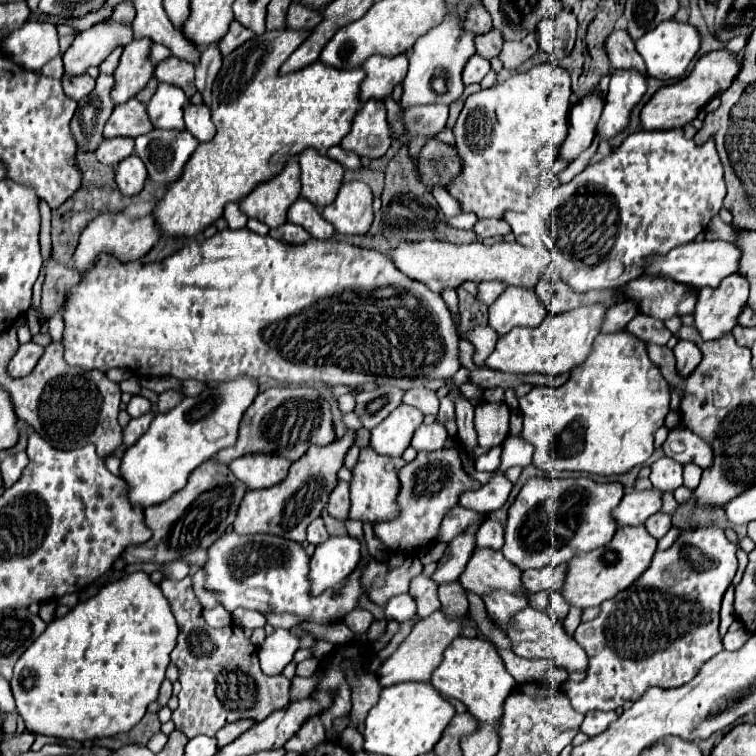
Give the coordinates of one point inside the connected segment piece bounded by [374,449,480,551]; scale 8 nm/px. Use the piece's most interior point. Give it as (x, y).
(431, 484)

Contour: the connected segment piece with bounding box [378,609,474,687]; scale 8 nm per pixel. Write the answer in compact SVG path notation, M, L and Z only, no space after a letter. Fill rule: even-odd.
M438 609L436 613L432 613L426 619L420 619L414 625L412 633L400 643L400 647L382 663L382 667L378 671L378 683L380 683L380 687L390 687L390 685L396 685L396 683L406 683L406 681L418 681L418 683L430 681L432 671L442 661L444 649L448 647L448 643L452 639L458 637L462 623L466 623L466 625L472 623L474 625L474 621L472 619L466 619L466 617L456 619L456 621L450 621L450 619L444 617L442 609Z

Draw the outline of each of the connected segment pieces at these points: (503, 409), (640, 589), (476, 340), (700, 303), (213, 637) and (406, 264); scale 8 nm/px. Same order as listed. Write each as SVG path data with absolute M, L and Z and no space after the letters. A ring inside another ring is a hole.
M484 403L474 410L474 427L480 447L490 449L508 437L510 409L506 403Z
M712 525L712 527L682 529L680 537L674 541L670 549L654 553L654 559L648 571L644 571L638 577L638 583L632 583L626 591L602 603L596 619L578 625L574 639L582 649L586 649L588 675L582 683L564 685L564 691L570 697L572 705L580 713L588 713L594 709L614 711L622 707L626 701L634 703L650 687L672 689L672 687L680 687L688 683L690 679L694 679L702 663L706 663L708 659L712 659L716 653L724 649L718 637L718 623L720 623L718 615L720 615L722 597L726 589L730 587L736 575L736 569L738 569L736 551L738 551L738 545L728 541L720 527ZM670 597L686 599L690 603L698 603L700 607L678 607L678 613L672 615Z
M474 327L472 331L468 331L466 339L474 345L474 365L482 367L484 359L494 351L496 345L496 331L490 327Z
M732 275L722 281L718 289L698 291L694 307L694 327L702 341L718 341L732 333L738 325L742 309L748 305L748 283L742 275Z
M164 577L158 585L164 597L170 603L170 609L180 627L178 643L172 651L172 663L180 671L182 691L178 693L180 705L172 713L172 721L184 735L216 735L226 723L234 723L240 719L262 721L272 711L282 709L290 703L290 679L284 675L268 677L260 671L256 659L256 647L244 637L242 627L230 623L222 629L212 629L202 619L202 605L196 601L192 593L190 577L182 581L174 581Z
M420 241L420 243L400 243L398 249L390 253L394 265L414 281L420 281L430 287L434 293L444 289L456 289L464 281L492 281L500 279L514 287L534 289L544 267L550 263L546 249L538 251L536 247L522 247L518 243L496 243L486 247L482 243L470 245L452 245L446 241Z

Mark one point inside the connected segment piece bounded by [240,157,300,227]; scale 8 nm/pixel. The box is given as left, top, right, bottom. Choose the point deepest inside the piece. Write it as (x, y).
(268, 203)

